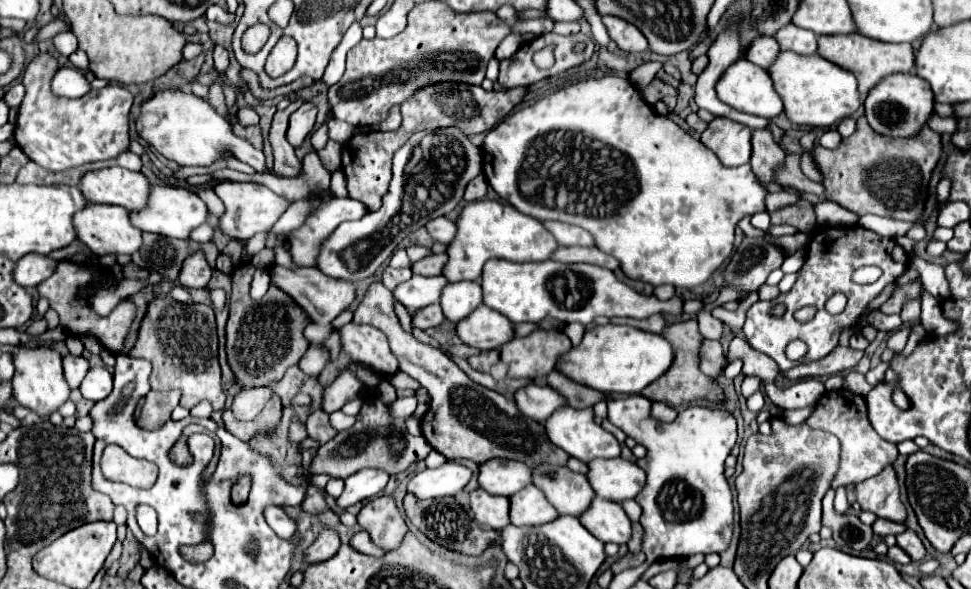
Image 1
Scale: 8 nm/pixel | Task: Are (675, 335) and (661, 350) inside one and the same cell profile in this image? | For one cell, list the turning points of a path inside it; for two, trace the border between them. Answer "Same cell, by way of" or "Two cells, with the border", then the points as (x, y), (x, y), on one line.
Two cells, with the border (641, 393), (649, 384), (652, 384), (657, 378), (660, 378), (667, 372), (673, 363), (673, 347), (660, 334)

